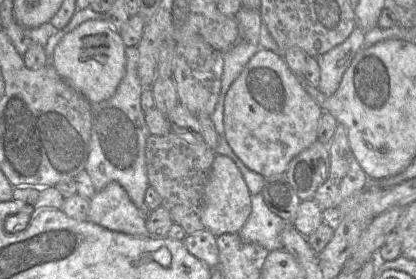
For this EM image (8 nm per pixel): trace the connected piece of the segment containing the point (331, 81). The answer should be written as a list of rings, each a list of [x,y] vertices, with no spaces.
[[[356,26],[344,42],[315,57],[320,67],[318,89],[326,97],[331,97],[338,89],[343,74],[363,47],[364,39],[365,34]]]

